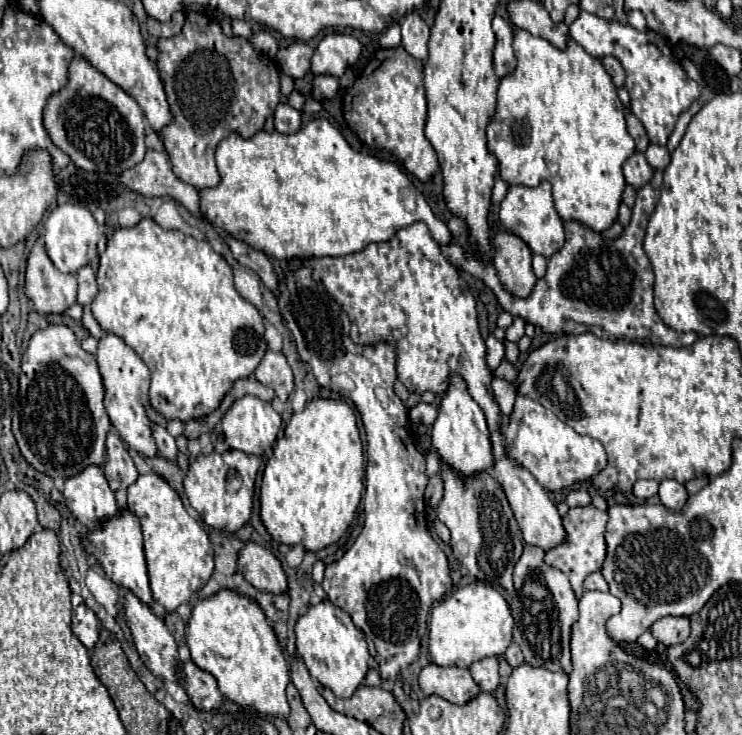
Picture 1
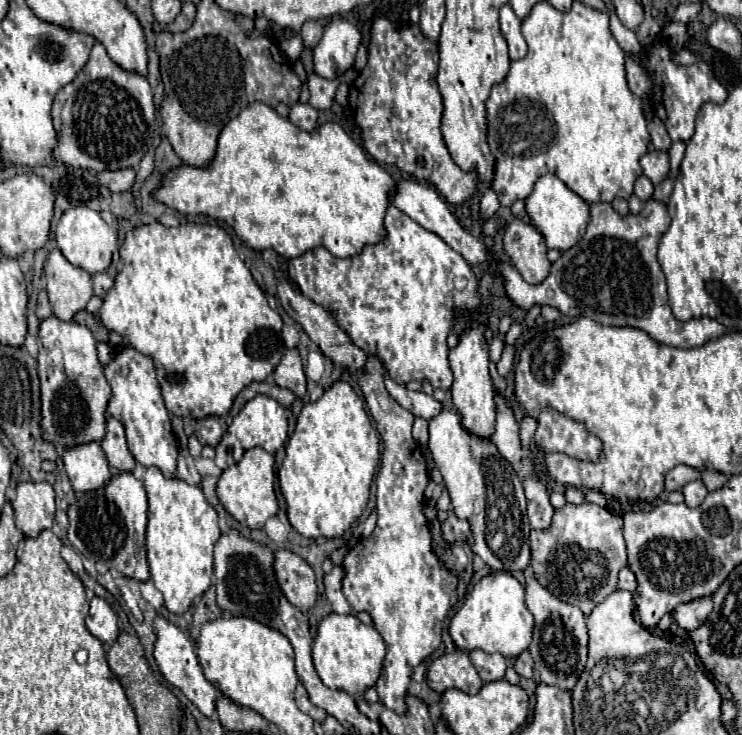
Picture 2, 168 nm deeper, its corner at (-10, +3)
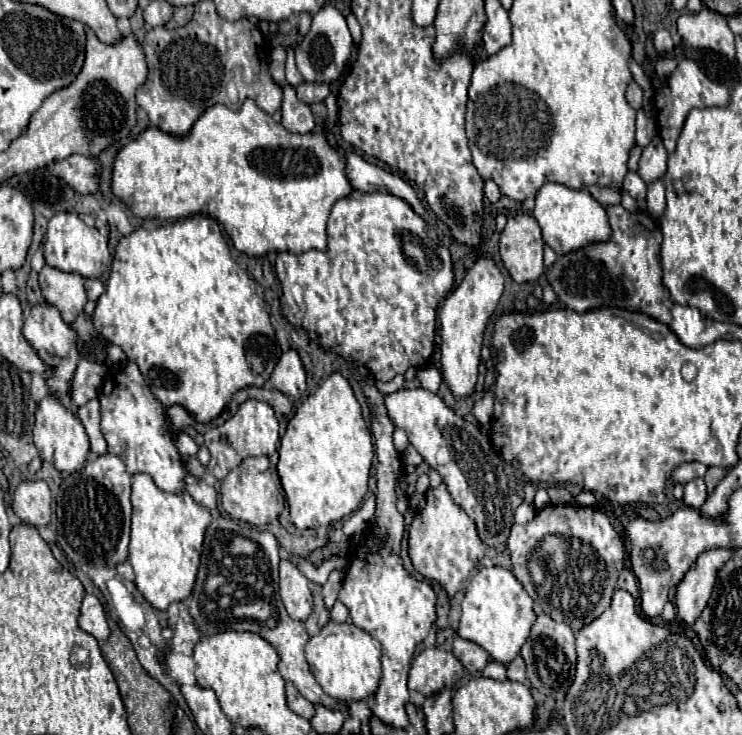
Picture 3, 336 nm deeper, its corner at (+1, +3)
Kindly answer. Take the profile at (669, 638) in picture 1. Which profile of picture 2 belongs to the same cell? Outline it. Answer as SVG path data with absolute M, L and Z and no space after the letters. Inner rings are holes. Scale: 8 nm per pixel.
M712 598L694 600L692 604L680 604L672 612L672 620L680 624L686 632L700 628L706 622L706 616L712 612Z

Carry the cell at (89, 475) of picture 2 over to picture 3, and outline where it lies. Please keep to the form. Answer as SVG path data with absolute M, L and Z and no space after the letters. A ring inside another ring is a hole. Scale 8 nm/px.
M45 396L37 404L33 438L41 458L51 462L59 472L75 472L77 468L81 468L81 464L85 464L85 458L89 454L89 438L85 436L81 420L57 396Z

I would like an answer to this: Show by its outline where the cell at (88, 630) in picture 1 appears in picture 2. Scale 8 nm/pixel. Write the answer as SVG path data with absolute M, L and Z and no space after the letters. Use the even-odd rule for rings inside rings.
M94 596L90 602L90 614L86 618L86 628L102 644L114 644L118 638L118 618L106 600Z

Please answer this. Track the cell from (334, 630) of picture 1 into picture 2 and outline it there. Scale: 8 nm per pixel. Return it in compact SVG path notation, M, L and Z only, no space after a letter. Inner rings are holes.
M330 612L320 620L312 644L312 658L320 680L324 680L328 688L340 688L352 696L362 694L366 688L376 684L384 656L386 644L374 626L364 626L352 614L336 614L336 612Z

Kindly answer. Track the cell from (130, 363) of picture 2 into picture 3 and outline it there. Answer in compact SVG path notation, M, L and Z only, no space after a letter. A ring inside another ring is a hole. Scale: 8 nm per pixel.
M129 362L121 372L111 374L101 392L101 432L107 442L107 452L117 454L125 460L129 474L145 472L155 484L165 492L183 492L185 490L185 466L175 448L175 440L169 432L169 424L165 420L165 408L159 400L155 400L153 392L145 384L137 364Z

